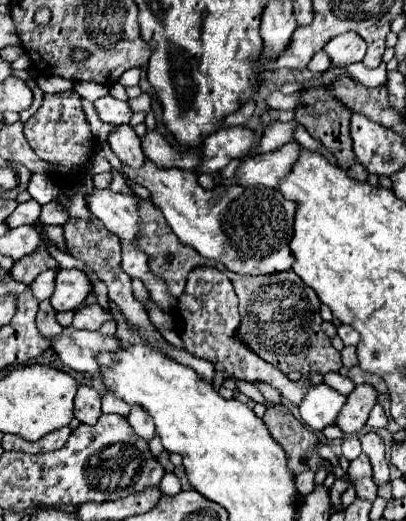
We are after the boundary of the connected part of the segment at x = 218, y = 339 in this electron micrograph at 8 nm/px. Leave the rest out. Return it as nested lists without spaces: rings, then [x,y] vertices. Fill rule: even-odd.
[[[199,267],[189,273],[187,287],[183,295],[177,297],[177,313],[181,321],[185,323],[181,327],[181,341],[185,345],[185,351],[191,355],[211,361],[215,365],[215,375],[213,375],[213,387],[221,389],[223,381],[233,377],[233,379],[243,379],[249,383],[269,383],[275,387],[287,401],[299,405],[309,387],[319,385],[323,381],[321,373],[309,373],[301,377],[299,381],[289,381],[287,375],[277,371],[271,363],[265,363],[257,353],[249,351],[241,339],[237,339],[237,327],[241,323],[239,311],[237,311],[237,295],[231,287],[231,281],[227,279],[225,273],[221,273],[215,267]]]

